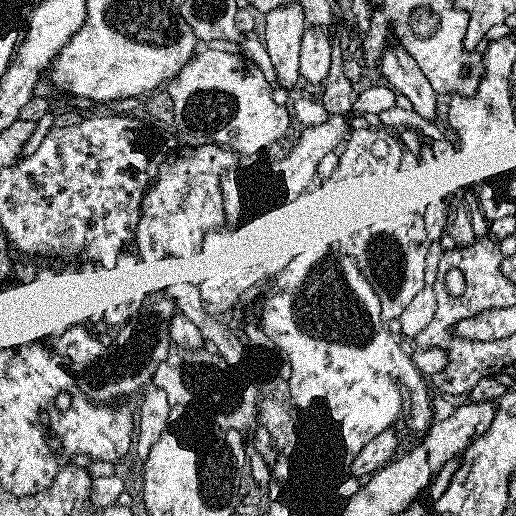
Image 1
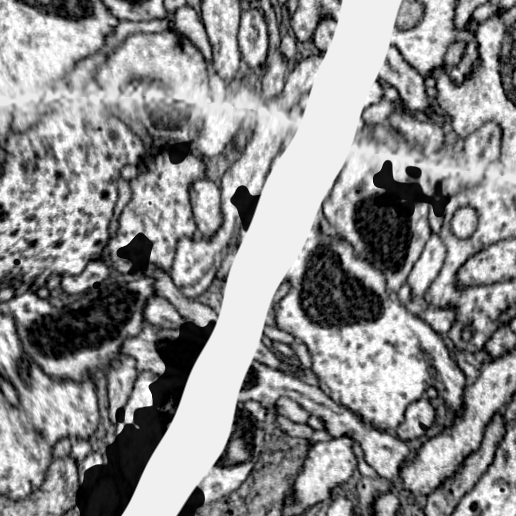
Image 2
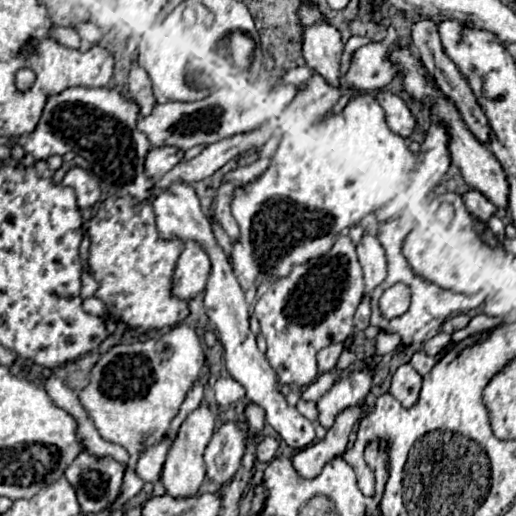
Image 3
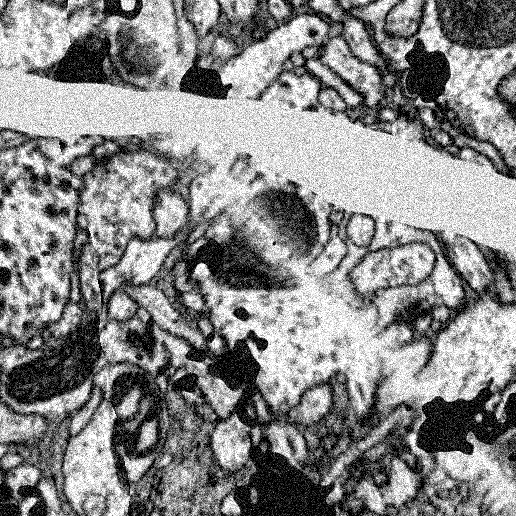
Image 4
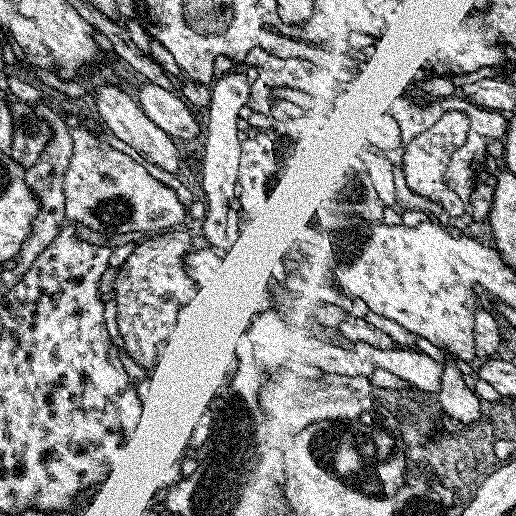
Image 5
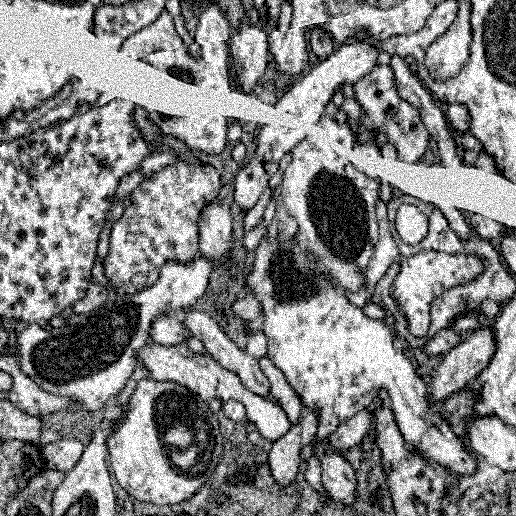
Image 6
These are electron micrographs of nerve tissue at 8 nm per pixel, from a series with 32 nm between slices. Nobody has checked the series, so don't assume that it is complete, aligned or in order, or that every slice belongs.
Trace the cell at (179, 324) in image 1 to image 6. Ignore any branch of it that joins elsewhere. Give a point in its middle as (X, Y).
(166, 330)

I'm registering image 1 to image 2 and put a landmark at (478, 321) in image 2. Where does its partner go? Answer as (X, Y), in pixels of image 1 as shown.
(461, 370)

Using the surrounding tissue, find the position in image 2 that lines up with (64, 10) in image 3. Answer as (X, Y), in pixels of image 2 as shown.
(57, 476)

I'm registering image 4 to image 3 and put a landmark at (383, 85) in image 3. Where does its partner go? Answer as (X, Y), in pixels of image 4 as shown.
(298, 430)

